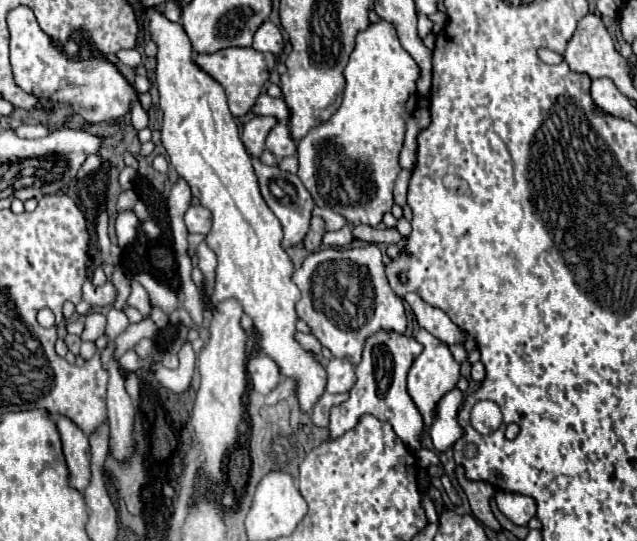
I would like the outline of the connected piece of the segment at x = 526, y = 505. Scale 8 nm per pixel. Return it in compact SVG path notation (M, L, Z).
M498 491L496 503L498 503L498 509L516 525L528 525L528 521L536 515L536 505L526 495Z

